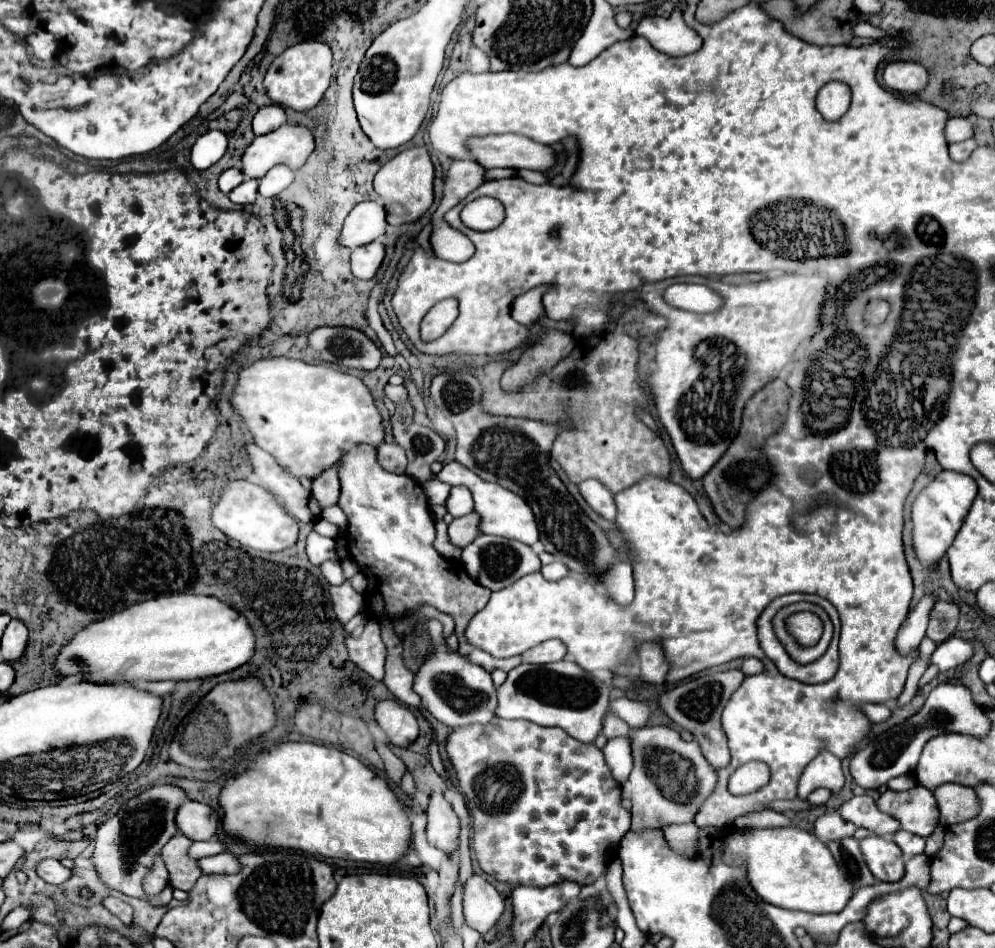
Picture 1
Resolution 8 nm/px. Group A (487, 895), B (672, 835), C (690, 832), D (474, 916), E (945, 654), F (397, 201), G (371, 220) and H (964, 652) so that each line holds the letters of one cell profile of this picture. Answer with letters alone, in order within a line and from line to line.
A D
B C
E H
F
G

